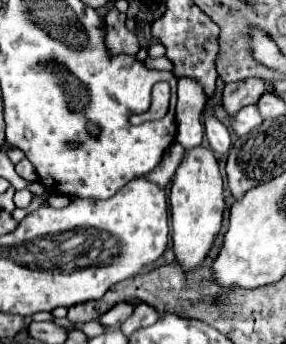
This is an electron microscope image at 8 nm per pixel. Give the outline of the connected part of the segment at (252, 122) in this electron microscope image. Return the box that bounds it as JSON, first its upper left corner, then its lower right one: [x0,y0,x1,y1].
[233,106,263,136]

